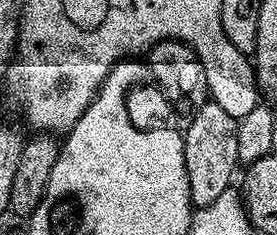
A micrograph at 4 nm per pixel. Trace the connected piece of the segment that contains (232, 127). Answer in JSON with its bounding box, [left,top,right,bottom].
[183,99,239,206]

